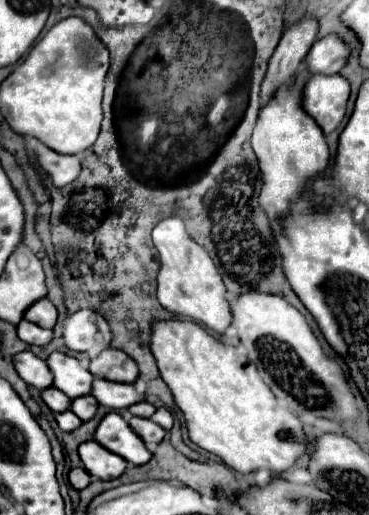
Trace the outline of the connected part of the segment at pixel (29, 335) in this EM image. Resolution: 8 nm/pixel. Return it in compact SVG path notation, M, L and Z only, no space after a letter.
M21 320L17 324L17 336L27 342L27 344L37 344L37 346L45 346L47 342L51 342L53 338L53 332L51 330L45 330L33 322L27 322L27 320Z

